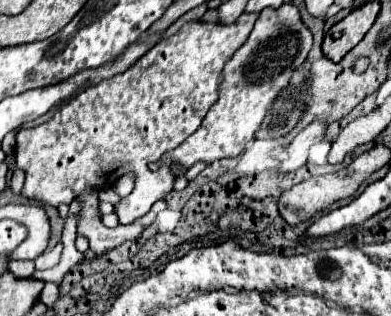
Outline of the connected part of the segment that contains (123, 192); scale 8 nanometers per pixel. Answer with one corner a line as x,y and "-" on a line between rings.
129,173
129,175
123,175
117,183
115,183
115,193
119,193
121,197
127,197
131,191
133,191
133,187
135,187
135,177

